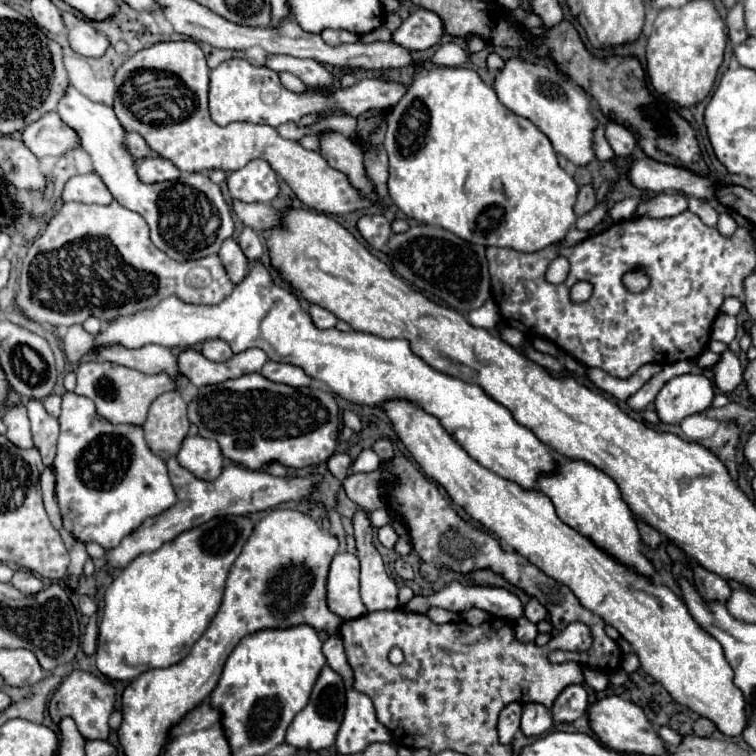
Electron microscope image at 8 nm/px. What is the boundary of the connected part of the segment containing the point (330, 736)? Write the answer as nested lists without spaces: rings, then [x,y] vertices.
[[[325,666],[321,670],[315,686],[313,686],[309,704],[295,716],[295,720],[287,728],[285,742],[295,746],[295,748],[301,748],[301,750],[329,748],[335,742],[337,730],[341,726],[343,706],[345,706],[345,684],[343,684],[343,678],[337,672],[333,672],[329,666]]]

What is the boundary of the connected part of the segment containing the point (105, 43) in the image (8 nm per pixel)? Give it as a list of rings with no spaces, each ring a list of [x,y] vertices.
[[[63,12],[65,26],[69,30],[69,44],[81,56],[101,58],[109,48],[109,38],[93,28],[93,24],[85,18],[77,18],[69,12]]]

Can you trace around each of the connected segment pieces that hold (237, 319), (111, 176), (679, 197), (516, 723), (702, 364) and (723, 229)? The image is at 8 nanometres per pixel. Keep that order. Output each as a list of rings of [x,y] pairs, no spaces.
[[[257,262],[235,290],[215,306],[187,304],[177,296],[169,296],[155,308],[113,318],[107,328],[95,336],[93,354],[105,346],[125,346],[135,350],[147,344],[187,350],[215,338],[225,340],[233,354],[261,348],[273,362],[301,366],[313,380],[325,382],[337,396],[357,406],[383,408],[389,400],[409,400],[427,414],[439,418],[451,438],[481,466],[523,488],[531,490],[539,474],[551,474],[555,466],[547,446],[529,428],[521,426],[505,406],[489,398],[481,386],[433,370],[425,360],[411,352],[407,340],[387,340],[355,330],[339,332],[317,328],[301,308],[297,296],[275,284],[269,268],[261,262]]]
[[[67,86],[65,96],[57,104],[57,112],[61,120],[79,134],[81,148],[91,156],[95,172],[103,178],[113,198],[121,206],[139,212],[147,220],[153,244],[159,250],[163,250],[169,258],[183,262],[217,254],[221,242],[225,238],[231,238],[233,234],[231,208],[225,202],[221,188],[213,180],[209,180],[209,176],[199,172],[197,174],[183,172],[181,178],[171,182],[143,184],[137,178],[135,172],[137,164],[133,156],[125,150],[125,130],[117,122],[117,116],[111,106],[93,102],[73,86]]]
[[[663,192],[655,198],[647,198],[635,212],[635,216],[651,216],[651,218],[667,218],[677,216],[687,210],[687,196],[677,192]]]
[[[512,702],[501,710],[499,722],[497,722],[497,734],[499,734],[501,744],[509,744],[513,740],[513,734],[520,728],[521,714],[522,704],[520,702]]]
[[[705,350],[705,352],[697,358],[697,366],[699,366],[699,368],[713,368],[719,360],[721,360],[721,354],[715,354],[715,352],[711,352],[711,350]]]
[[[723,212],[719,214],[719,222],[717,222],[717,230],[723,234],[723,236],[731,236],[737,228],[737,222],[733,220],[733,216],[729,212]]]

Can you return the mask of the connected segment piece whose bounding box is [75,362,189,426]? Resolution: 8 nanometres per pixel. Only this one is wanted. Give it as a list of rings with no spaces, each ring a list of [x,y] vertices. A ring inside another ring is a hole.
[[[83,362],[77,368],[77,386],[75,394],[87,396],[95,402],[97,414],[107,418],[113,424],[137,424],[141,426],[147,418],[149,404],[163,392],[185,388],[189,380],[185,376],[179,376],[177,382],[173,382],[167,374],[143,374],[139,370],[131,370],[113,362]]]

